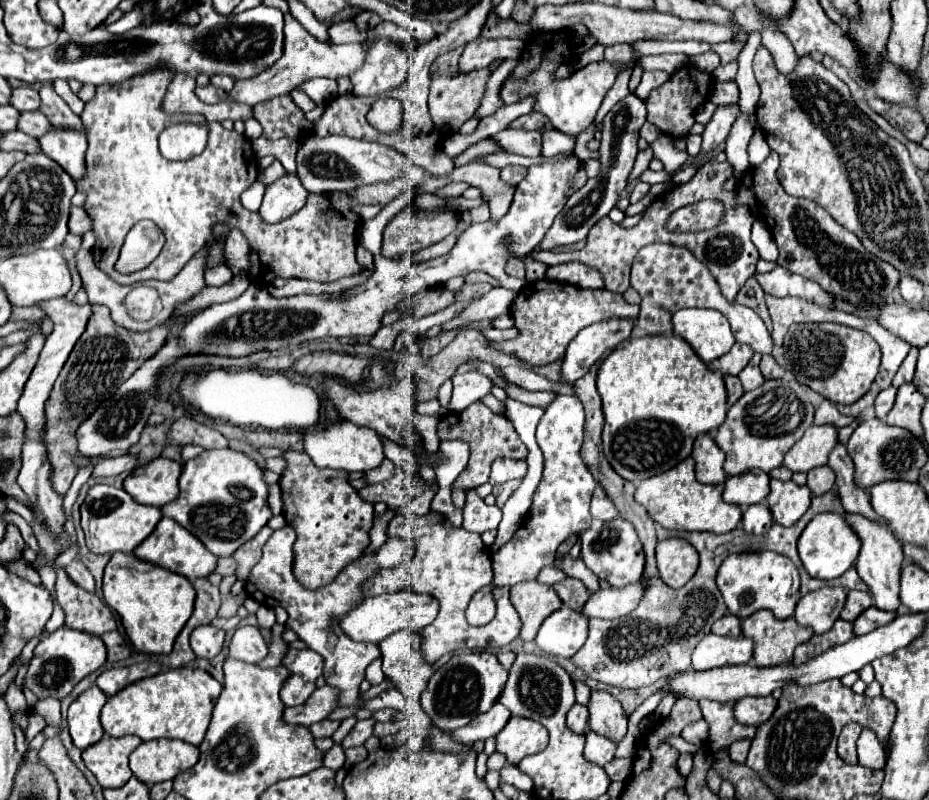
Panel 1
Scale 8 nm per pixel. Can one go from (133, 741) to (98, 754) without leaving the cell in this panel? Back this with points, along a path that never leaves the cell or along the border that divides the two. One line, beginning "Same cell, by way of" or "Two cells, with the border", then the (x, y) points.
Same cell, by way of (114, 755)

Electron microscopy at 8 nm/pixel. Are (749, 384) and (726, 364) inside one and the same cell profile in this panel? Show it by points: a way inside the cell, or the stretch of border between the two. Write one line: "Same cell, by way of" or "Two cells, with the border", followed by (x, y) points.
Two cells, with the border (738, 375), (748, 365), (748, 362), (750, 362), (752, 356), (755, 353)

